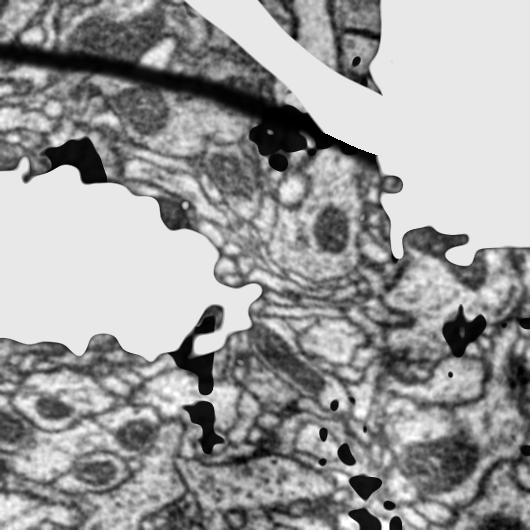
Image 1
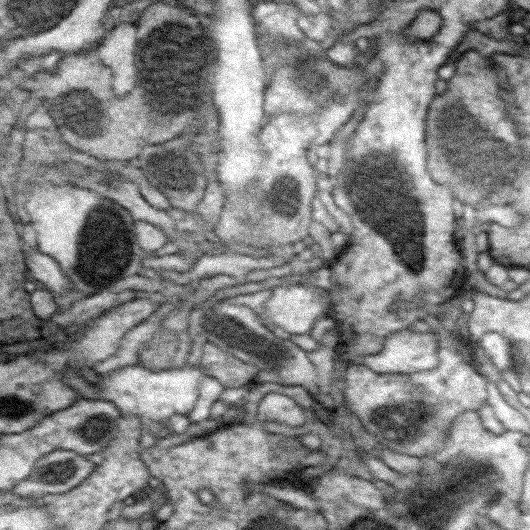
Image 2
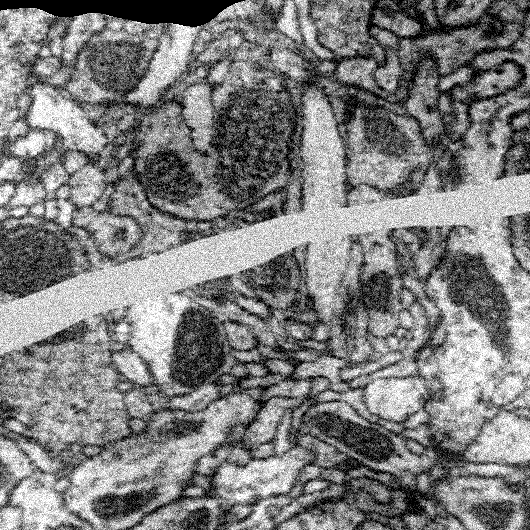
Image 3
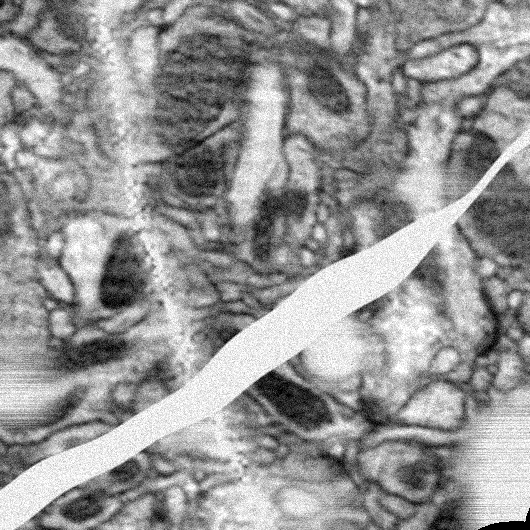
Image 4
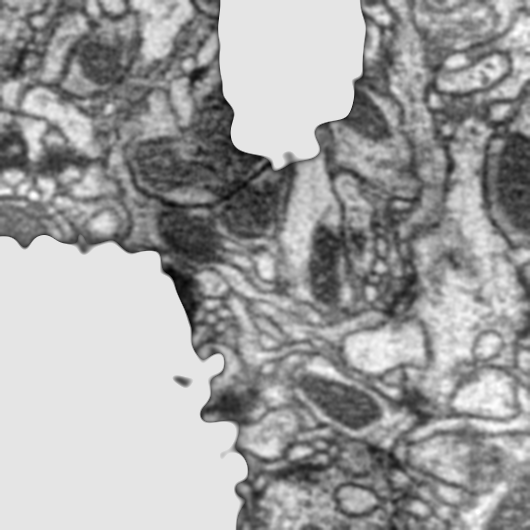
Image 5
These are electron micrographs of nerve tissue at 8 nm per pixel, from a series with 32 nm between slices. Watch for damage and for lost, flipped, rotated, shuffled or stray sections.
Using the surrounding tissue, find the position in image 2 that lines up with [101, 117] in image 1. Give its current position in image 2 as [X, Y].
[36, 120]

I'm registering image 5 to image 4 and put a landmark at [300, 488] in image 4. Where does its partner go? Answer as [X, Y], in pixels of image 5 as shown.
[355, 485]

